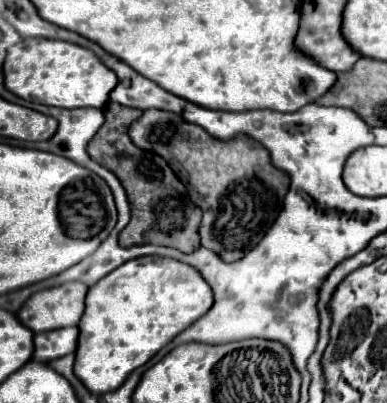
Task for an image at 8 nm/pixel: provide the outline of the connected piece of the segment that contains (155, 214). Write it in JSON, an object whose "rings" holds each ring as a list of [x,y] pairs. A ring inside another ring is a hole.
{"rings":[[[109,102],[105,106],[105,124],[89,142],[87,152],[95,162],[111,170],[127,190],[131,206],[131,222],[119,234],[119,244],[125,248],[137,244],[159,244],[189,254],[201,246],[199,240],[201,208],[189,200],[185,186],[161,156],[145,152],[131,142],[127,134],[129,126],[137,118],[141,118],[141,114],[143,112],[137,108],[125,108],[121,104]]]}

